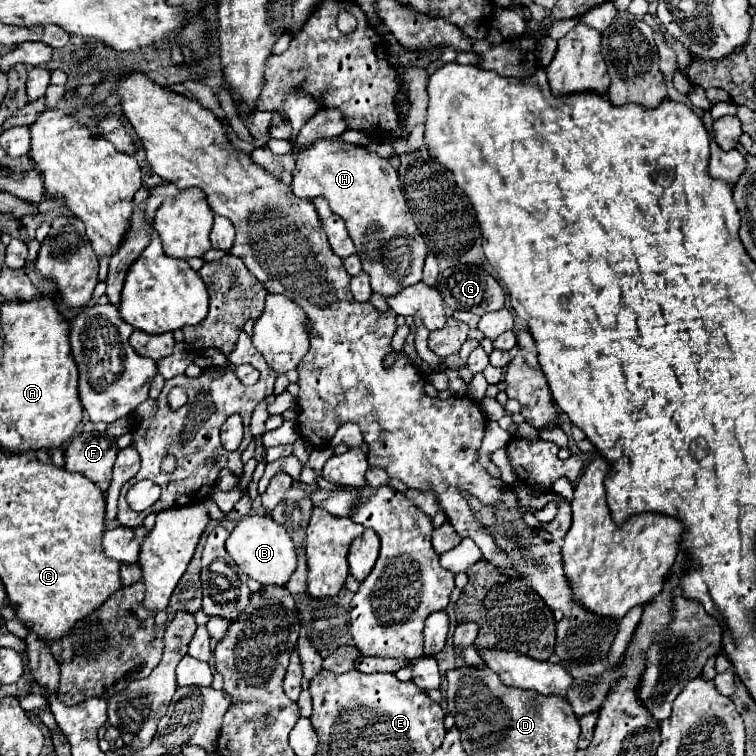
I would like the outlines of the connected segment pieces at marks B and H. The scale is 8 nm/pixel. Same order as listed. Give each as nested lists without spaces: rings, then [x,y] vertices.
[[[246,516],[236,522],[234,530],[226,540],[226,550],[236,562],[236,566],[250,578],[258,580],[260,584],[278,584],[284,586],[292,572],[296,570],[296,550],[294,542],[290,540],[288,532],[274,522],[270,516]]]
[[[330,138],[330,140],[314,142],[312,148],[300,154],[292,176],[294,176],[292,192],[298,198],[314,198],[314,196],[326,198],[330,204],[330,210],[346,222],[346,228],[356,244],[356,254],[362,260],[362,268],[370,274],[372,290],[376,294],[390,298],[390,296],[396,296],[400,290],[420,282],[422,266],[426,258],[426,244],[412,220],[410,208],[402,196],[402,186],[398,182],[396,166],[390,160],[380,158],[376,154],[368,154],[358,144],[340,144],[338,138]]]

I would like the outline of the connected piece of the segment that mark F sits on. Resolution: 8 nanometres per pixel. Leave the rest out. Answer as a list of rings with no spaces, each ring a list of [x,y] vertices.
[[[82,432],[72,438],[66,446],[66,470],[80,472],[88,480],[92,480],[102,494],[108,494],[108,486],[112,480],[112,466],[118,454],[116,438],[106,436],[104,432]]]

